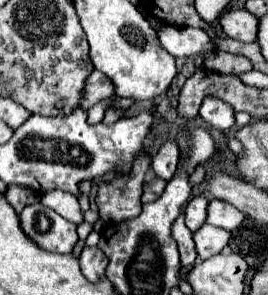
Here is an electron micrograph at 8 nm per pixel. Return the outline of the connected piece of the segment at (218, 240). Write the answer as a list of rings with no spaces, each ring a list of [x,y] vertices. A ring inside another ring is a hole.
[[[203,224],[193,234],[193,240],[197,244],[197,254],[199,254],[201,260],[219,254],[227,246],[229,238],[231,238],[231,234],[227,230],[219,230],[219,228],[211,226],[211,224]]]

